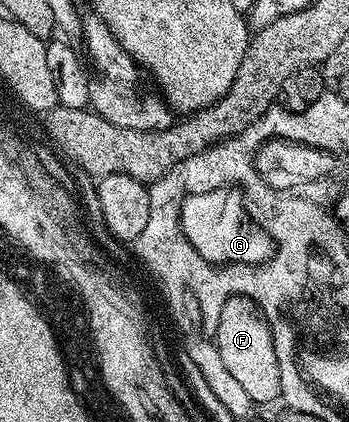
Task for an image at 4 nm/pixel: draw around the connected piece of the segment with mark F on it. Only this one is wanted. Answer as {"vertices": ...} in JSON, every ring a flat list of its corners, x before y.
{"vertices":[[226,297,215,330,215,343,219,347,219,355,223,355,227,371,231,371,234,379,258,406,265,405,268,401,276,402,280,398,279,357,275,355,269,321,257,308,252,297]]}

